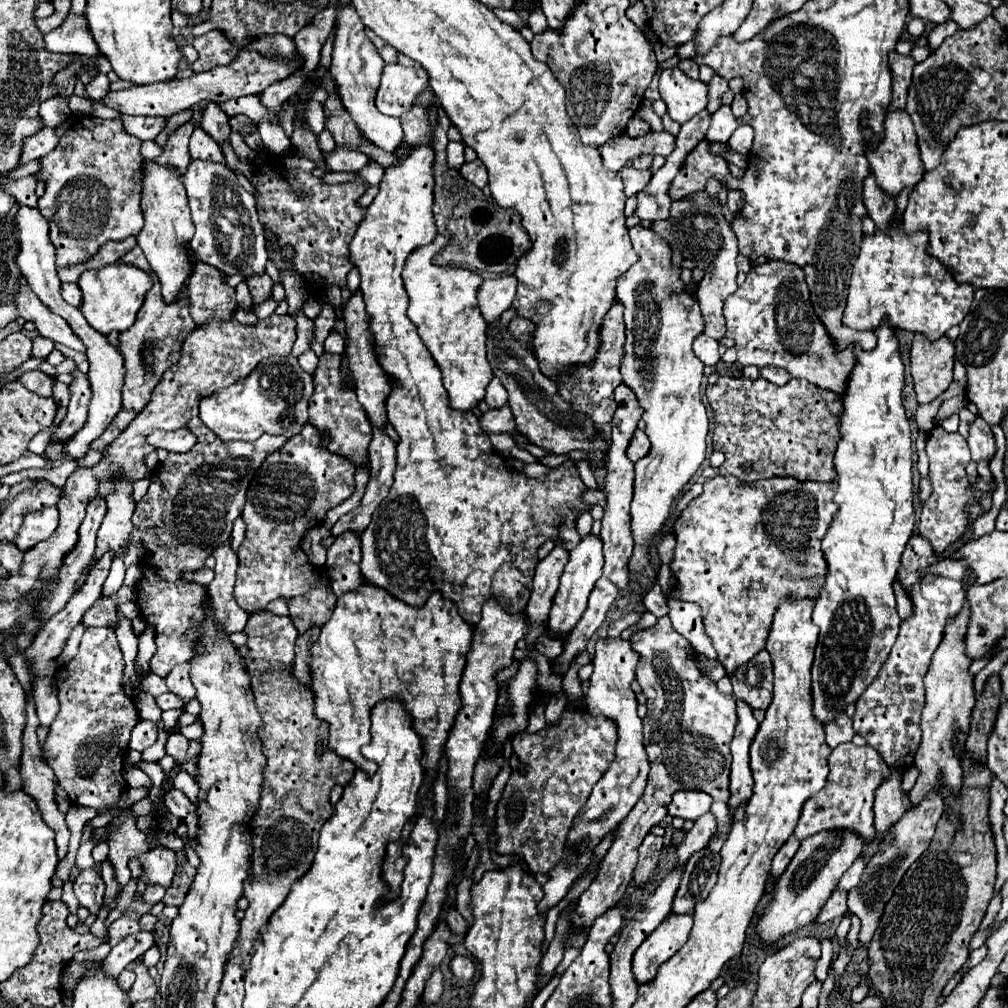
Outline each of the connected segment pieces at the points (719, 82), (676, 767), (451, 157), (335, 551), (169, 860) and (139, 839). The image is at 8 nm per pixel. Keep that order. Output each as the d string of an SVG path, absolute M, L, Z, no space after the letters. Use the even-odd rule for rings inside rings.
M713 76L711 84L709 84L709 104L707 104L707 112L715 114L723 104L721 104L721 94L727 92L727 80L723 80L721 76Z
M659 618L653 628L639 630L629 640L631 648L639 654L635 680L647 696L643 744L651 770L643 796L615 832L611 848L603 858L603 872L597 872L591 886L581 894L575 906L573 930L589 930L593 920L603 916L623 898L637 866L637 848L649 830L663 822L665 808L675 792L701 790L713 796L713 800L729 800L729 744L737 726L735 698L721 694L717 684L697 668L691 644L671 626L669 618ZM693 698L699 700L693 704Z
M449 142L449 146L447 146L447 164L451 168L461 168L461 164L465 162L463 160L463 150L465 150L463 142Z
M345 532L335 538L333 546L327 550L327 574L331 580L331 588L335 596L343 596L343 592L353 592L363 582L359 572L361 562L361 540L353 532Z
M155 848L155 850L141 854L139 860L145 866L143 876L137 882L139 886L161 884L167 888L171 884L173 874L175 874L175 852L165 850L165 848Z
M121 814L111 826L111 834L107 840L111 852L109 852L109 860L115 868L115 878L119 886L125 886L129 882L129 868L127 862L131 856L135 856L135 852L145 852L147 850L147 842L145 842L145 834L139 832L135 828L135 818L131 818L131 814Z

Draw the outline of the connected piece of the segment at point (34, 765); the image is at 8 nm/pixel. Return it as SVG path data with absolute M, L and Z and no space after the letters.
M29 694L29 698L27 698L27 726L25 726L25 734L23 734L25 748L23 748L23 756L21 756L21 776L25 780L25 792L35 798L35 802L39 804L39 810L41 810L41 816L45 820L45 824L51 826L53 832L55 832L55 844L57 844L59 858L65 858L67 842L69 842L69 828L67 828L67 822L65 822L65 814L55 804L57 780L55 780L55 774L51 772L51 768L41 758L41 746L39 746L39 740L37 740L37 734L35 734L37 726L39 726L39 718L37 718L37 712L35 712L33 696Z

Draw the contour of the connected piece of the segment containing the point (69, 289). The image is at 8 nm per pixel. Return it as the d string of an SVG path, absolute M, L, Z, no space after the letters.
M61 284L61 296L71 306L79 308L83 304L83 296L81 296L81 290L77 284Z

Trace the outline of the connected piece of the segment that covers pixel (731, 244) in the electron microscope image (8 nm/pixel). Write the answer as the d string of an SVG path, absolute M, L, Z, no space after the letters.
M705 192L695 194L691 200L673 202L671 206L671 218L655 222L653 230L671 246L681 250L685 258L691 258L697 262L701 270L705 270L705 278L699 282L699 304L705 318L705 334L713 340L725 338L725 324L723 324L723 304L725 298L731 296L737 290L737 264L735 258L739 254L737 238L729 226L729 222L721 214L721 204L717 200L711 200Z

